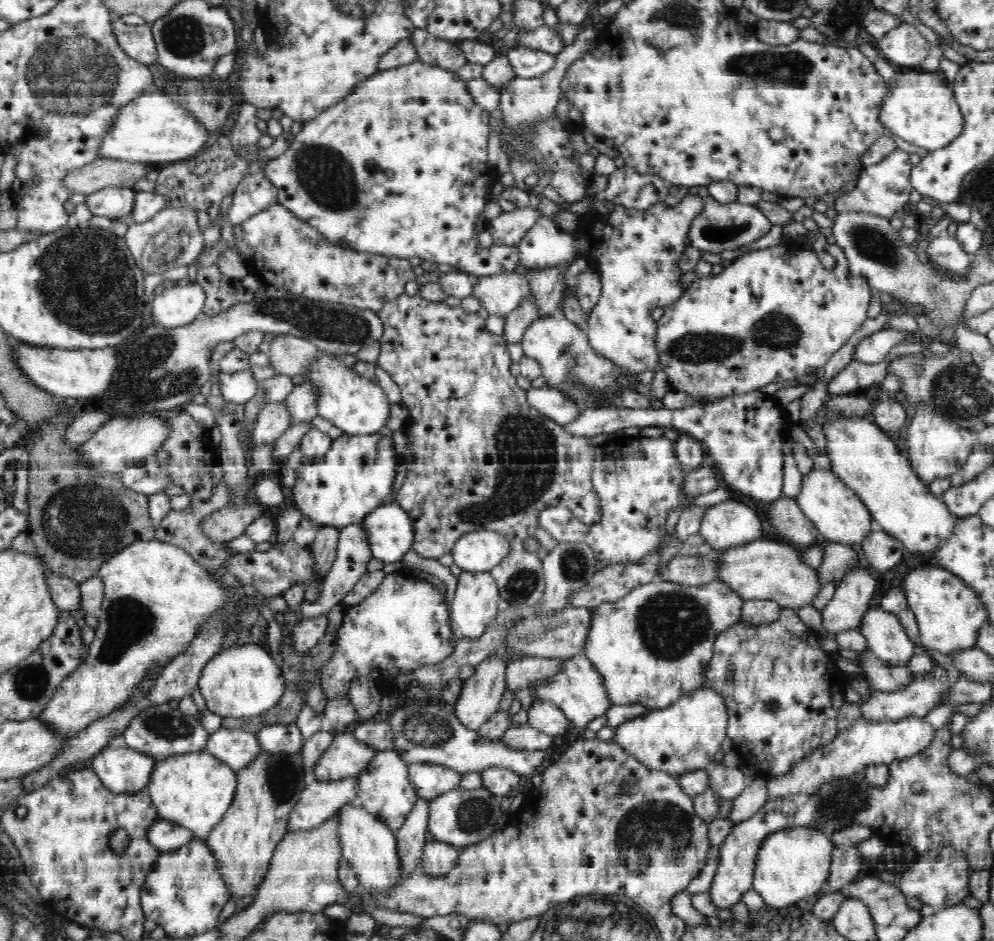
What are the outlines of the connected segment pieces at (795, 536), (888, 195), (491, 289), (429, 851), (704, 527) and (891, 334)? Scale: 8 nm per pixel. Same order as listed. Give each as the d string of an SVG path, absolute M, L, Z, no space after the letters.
M782 496L770 501L770 508L765 514L768 523L776 532L777 540L799 547L808 548L816 542L817 530L813 522L803 514L795 499Z
M894 150L884 160L870 166L864 166L853 191L838 197L833 207L842 214L844 212L865 213L891 219L895 212L905 210L904 206L910 200L910 192L913 188L909 176L912 170L908 154L904 150Z
M506 271L505 274L478 277L471 295L481 302L489 315L508 317L530 298L530 292L532 289L526 276L515 271Z
M430 839L423 848L419 871L430 877L442 877L458 863L461 851L461 848Z
M736 499L707 507L699 533L720 552L762 538L762 519L754 508Z
M878 330L856 346L856 360L865 364L878 364L890 355L890 348L898 342L908 342L908 334L900 330Z

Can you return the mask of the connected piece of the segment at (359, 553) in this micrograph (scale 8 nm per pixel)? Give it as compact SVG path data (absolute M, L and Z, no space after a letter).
M361 521L339 527L336 558L332 568L328 570L325 583L322 584L322 590L319 592L320 596L318 596L316 602L304 602L302 606L298 607L297 614L299 614L299 617L302 619L316 618L316 616L328 614L334 606L341 604L346 594L352 591L353 586L360 580L362 574L368 572L366 565L372 557L371 550L369 549L368 535L363 526L361 526Z

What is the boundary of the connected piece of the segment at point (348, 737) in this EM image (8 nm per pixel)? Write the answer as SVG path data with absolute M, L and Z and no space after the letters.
M335 732L330 746L318 759L313 780L342 780L356 777L368 766L371 758L378 752L375 748L356 740L354 734Z

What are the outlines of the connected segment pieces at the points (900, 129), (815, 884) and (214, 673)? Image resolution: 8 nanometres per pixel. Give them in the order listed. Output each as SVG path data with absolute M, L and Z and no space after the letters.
M915 68L898 71L896 86L888 87L888 94L884 100L882 111L881 121L890 133L927 150L942 150L948 147L964 132L966 126L965 116L955 99L953 87L946 83L940 70L933 73Z
M802 827L777 832L776 835L769 836L760 848L757 870L754 872L753 889L760 893L766 905L777 909L792 906L802 898L812 896L812 894L820 892L820 889L826 888L830 868L833 866L833 850L834 844L831 838L813 828Z
M250 644L250 648L229 647L218 651L203 668L197 688L208 710L221 717L240 719L270 710L280 700L285 680L270 653L256 644Z

